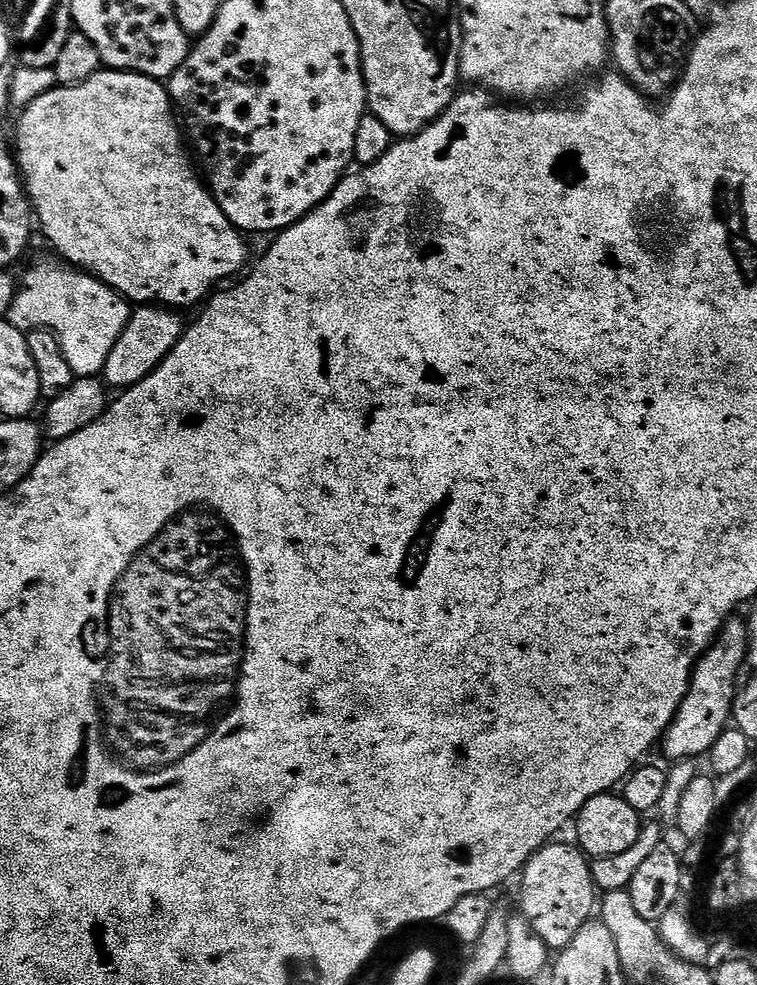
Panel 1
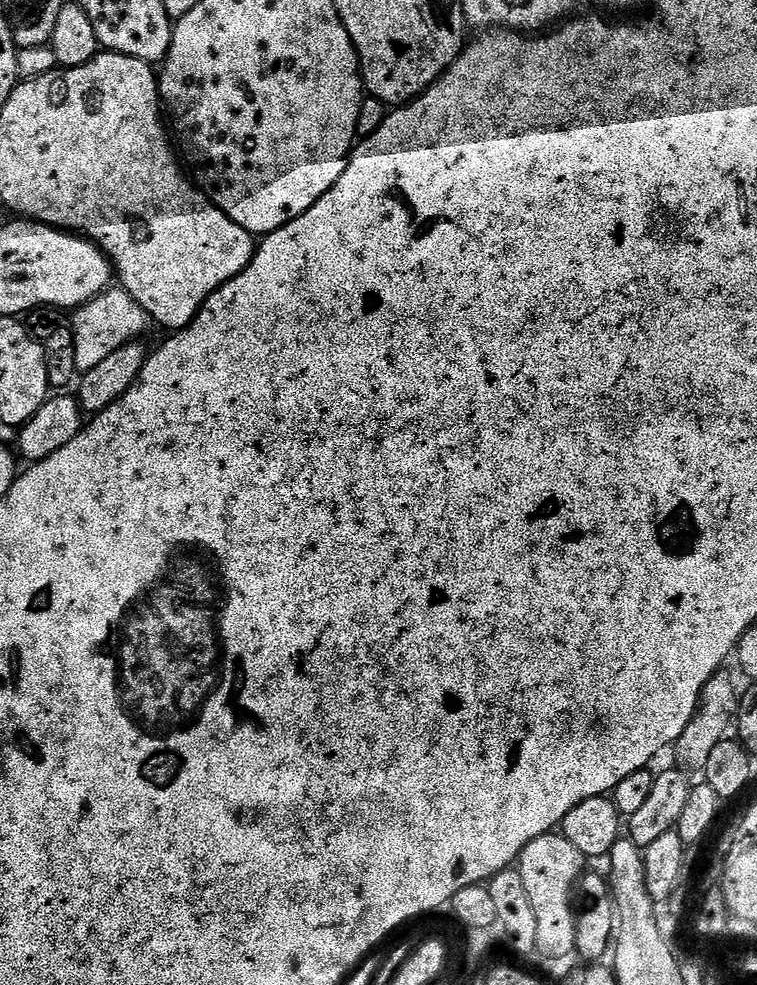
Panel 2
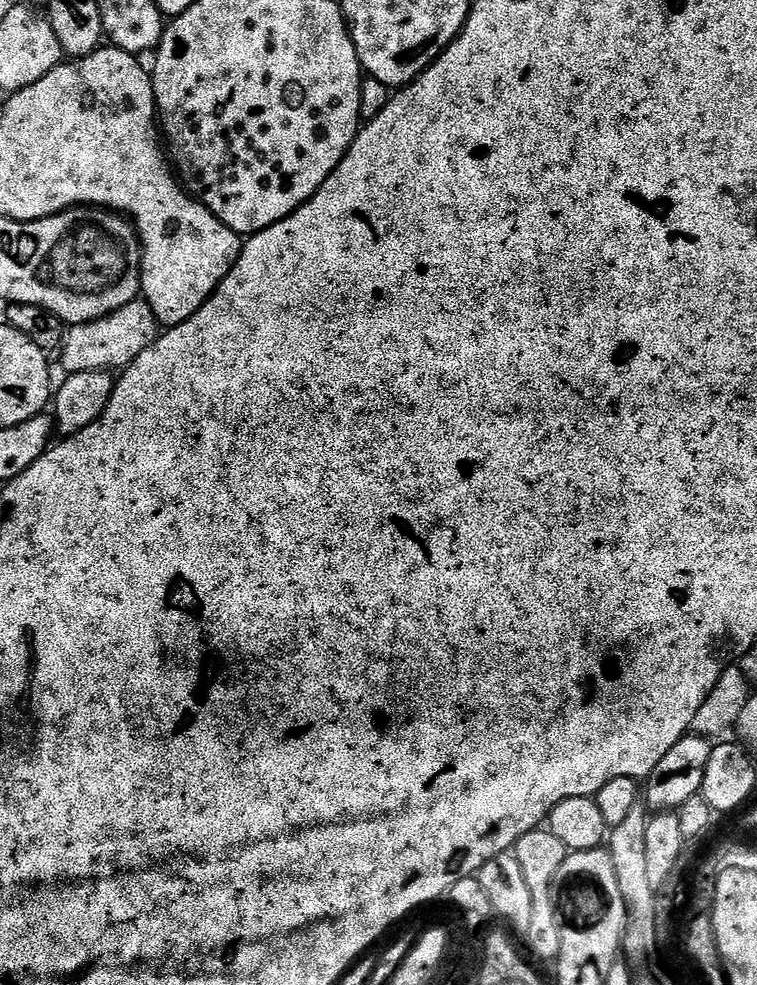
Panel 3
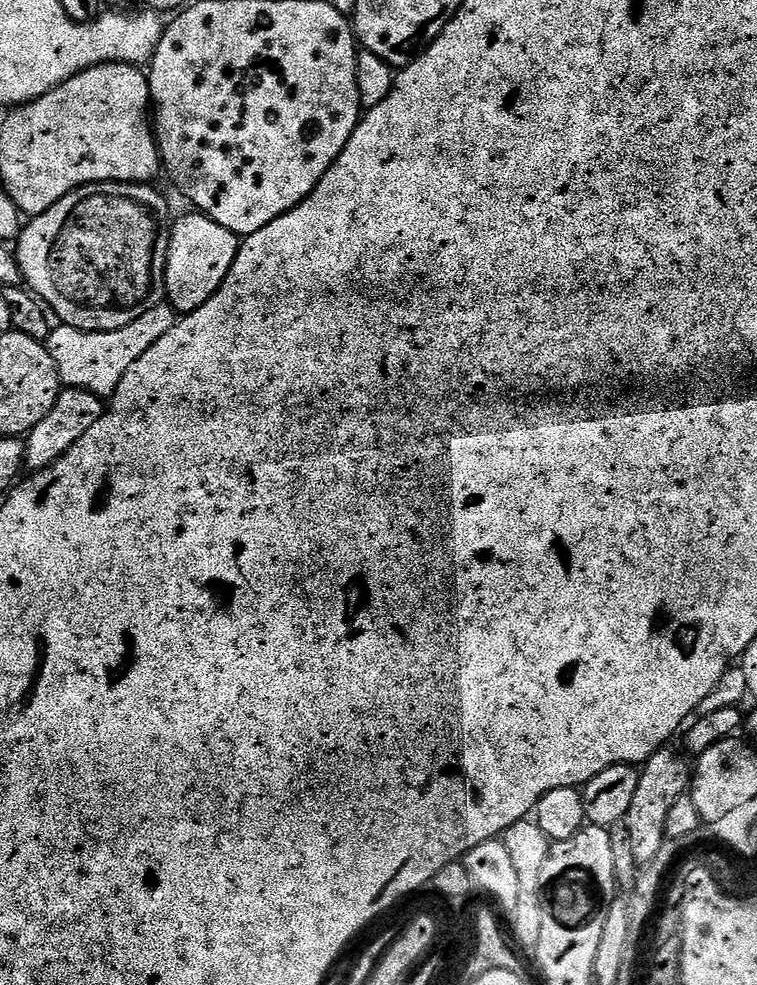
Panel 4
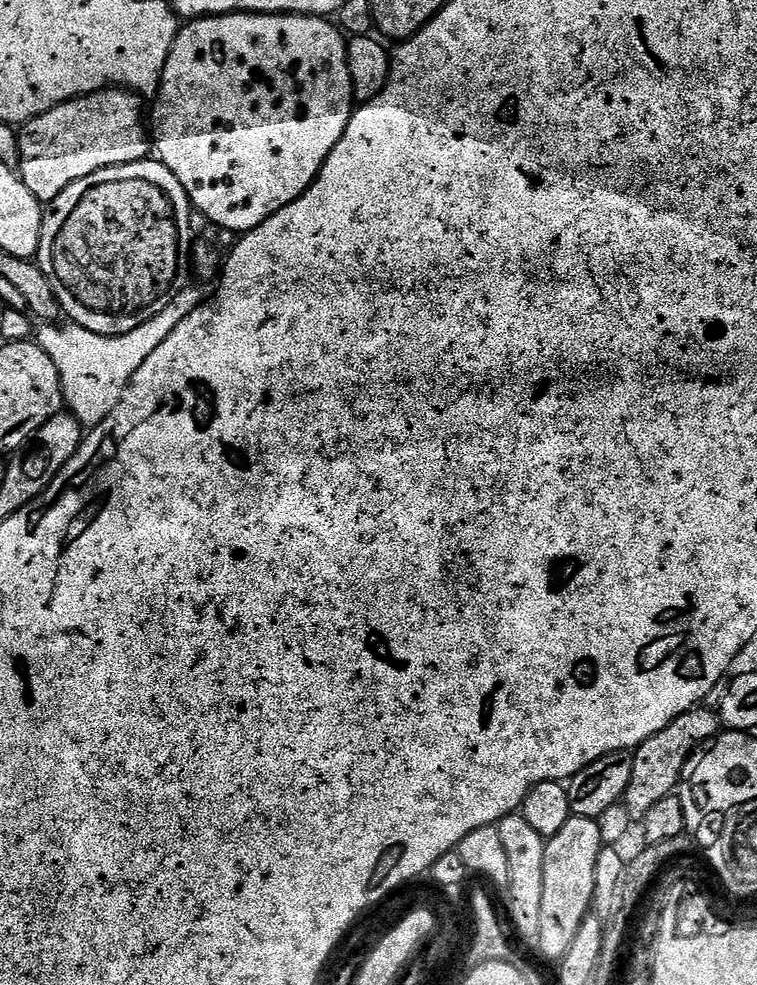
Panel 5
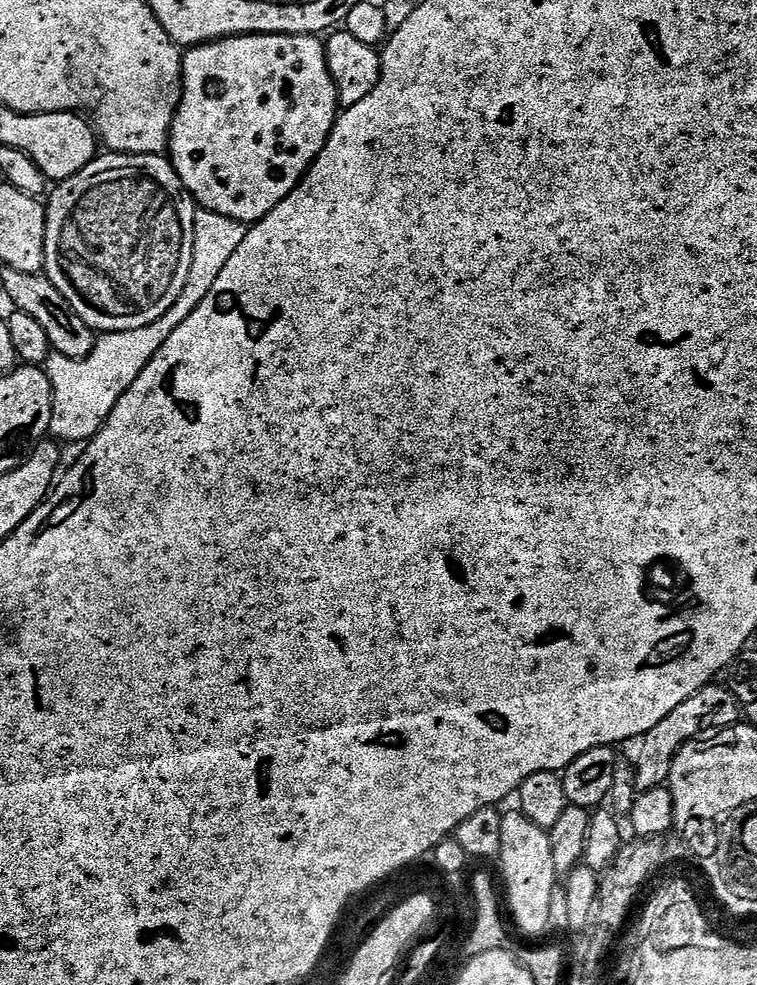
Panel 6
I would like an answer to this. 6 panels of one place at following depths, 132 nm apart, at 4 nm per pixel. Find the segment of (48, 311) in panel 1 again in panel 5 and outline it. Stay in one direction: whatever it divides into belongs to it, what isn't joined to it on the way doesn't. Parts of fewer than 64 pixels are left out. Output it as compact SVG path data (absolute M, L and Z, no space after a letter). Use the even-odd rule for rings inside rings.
M185 286L173 298L170 306L166 306L166 310L162 310L162 314L154 314L154 318L150 318L150 322L146 322L121 336L94 334L94 330L86 330L71 322L41 323L35 329L34 340L42 350L46 350L46 354L50 354L50 362L54 362L54 366L58 366L58 378L62 386L67 411L77 416L80 423L85 426L101 424L112 413L114 406L118 406L126 386L138 370L138 366L142 366L142 362L146 362L146 358L150 358L150 354L154 354L154 350L158 350L158 346L162 346L162 342L166 342L166 338L170 338L170 334L174 334L174 326L178 326L178 322L182 322L182 318L189 316L195 308L199 308L201 303L202 295L200 296L199 290Z

